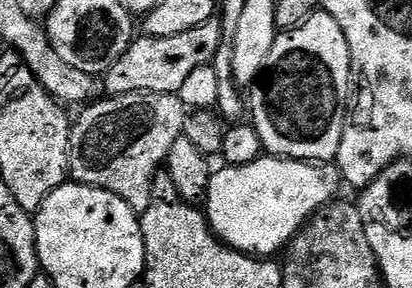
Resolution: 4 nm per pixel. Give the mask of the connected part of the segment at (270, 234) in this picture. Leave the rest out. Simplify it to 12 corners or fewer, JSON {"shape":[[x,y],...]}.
{"shape":[[262,157],[213,170],[208,224],[283,252],[337,198],[335,166]]}

